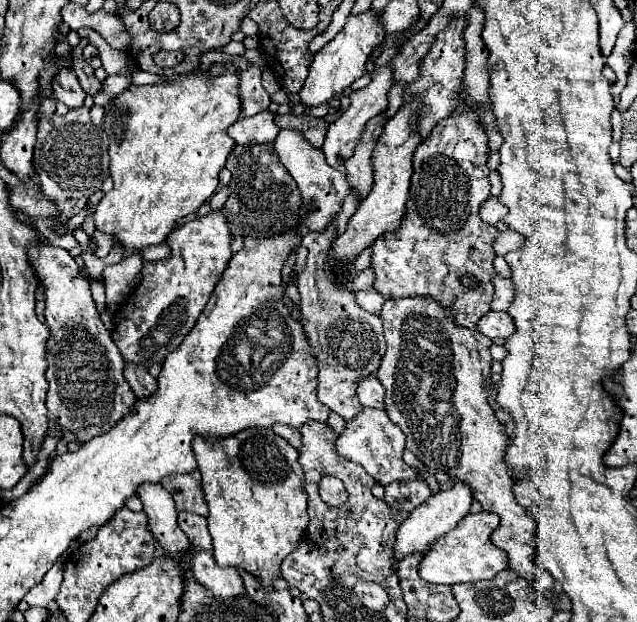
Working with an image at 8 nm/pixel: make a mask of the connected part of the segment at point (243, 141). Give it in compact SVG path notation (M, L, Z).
M263 111L255 117L241 117L229 127L229 135L239 145L253 145L253 143L273 143L279 127L273 123L275 113Z

